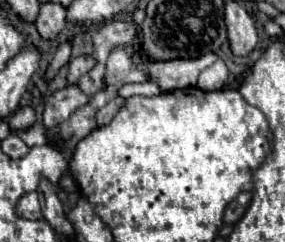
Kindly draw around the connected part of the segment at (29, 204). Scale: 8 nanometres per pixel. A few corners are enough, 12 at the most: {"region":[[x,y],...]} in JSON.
{"region":[[26,193],[18,201],[24,219],[42,219],[38,193]]}

